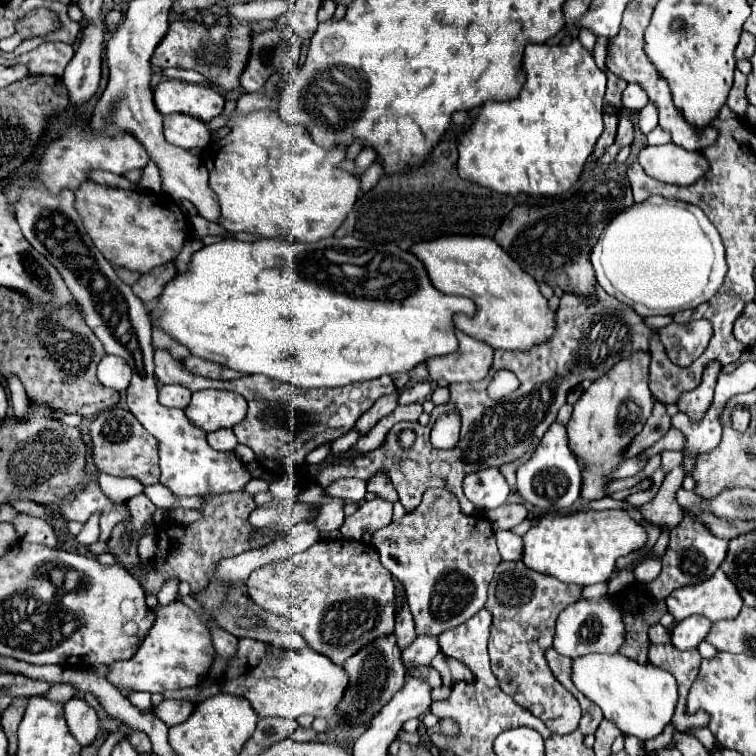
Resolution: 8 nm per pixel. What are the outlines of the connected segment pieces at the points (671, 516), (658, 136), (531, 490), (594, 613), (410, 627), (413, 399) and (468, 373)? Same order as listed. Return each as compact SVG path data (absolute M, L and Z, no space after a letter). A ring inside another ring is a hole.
M680 467L672 469L660 485L656 497L640 507L642 515L658 527L676 527L684 519L684 509L676 503L676 491L682 487L686 473Z
M656 127L652 133L648 133L648 145L662 145L662 143L670 143L670 135L668 131L664 131L662 127Z
M552 423L536 447L534 455L522 463L516 471L516 489L524 501L538 507L542 513L556 513L570 509L580 499L580 467L576 457L568 449L568 437L564 425Z
M608 595L598 599L580 599L558 615L554 649L566 657L574 659L588 653L618 653L622 643L624 643L624 623L620 607L616 607L616 599L610 599Z
M406 603L402 607L402 611L398 611L398 615L396 615L396 631L394 631L394 635L396 635L396 643L398 643L400 649L406 649L416 639L412 613L410 613Z
M424 381L424 383L416 383L412 387L406 387L400 391L400 397L398 397L398 405L410 405L410 403L422 403L428 395L432 393L430 389L430 383Z
M456 331L460 349L452 355L428 359L428 371L432 381L444 379L446 383L476 383L482 381L494 361L494 349L486 343L480 343L468 337L462 331Z

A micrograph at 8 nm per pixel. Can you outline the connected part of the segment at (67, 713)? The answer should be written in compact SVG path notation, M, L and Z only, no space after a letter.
M70 699L64 705L64 717L70 733L76 737L80 745L88 745L98 735L98 715L84 699Z

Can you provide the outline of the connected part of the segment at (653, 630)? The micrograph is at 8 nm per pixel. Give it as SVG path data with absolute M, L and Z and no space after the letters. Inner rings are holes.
M656 623L656 625L652 625L650 629L648 629L648 637L650 637L650 641L652 643L670 643L670 635L664 631L664 627L660 625L660 623Z

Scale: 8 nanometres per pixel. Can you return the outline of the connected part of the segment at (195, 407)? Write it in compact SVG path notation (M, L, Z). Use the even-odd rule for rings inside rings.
M204 389L192 393L190 405L184 409L188 421L202 431L212 433L218 429L232 429L246 417L246 399L234 391Z

